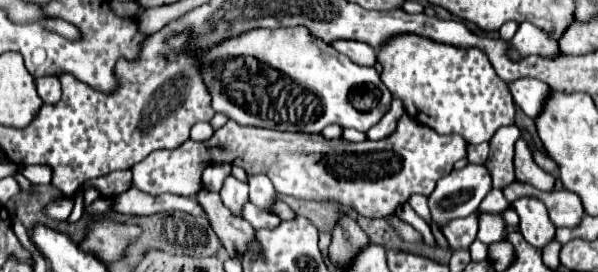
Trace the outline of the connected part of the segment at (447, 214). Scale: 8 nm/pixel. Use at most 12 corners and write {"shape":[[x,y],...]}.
{"shape":[[483,164],[443,176],[429,194],[433,224],[473,214],[491,190]]}

